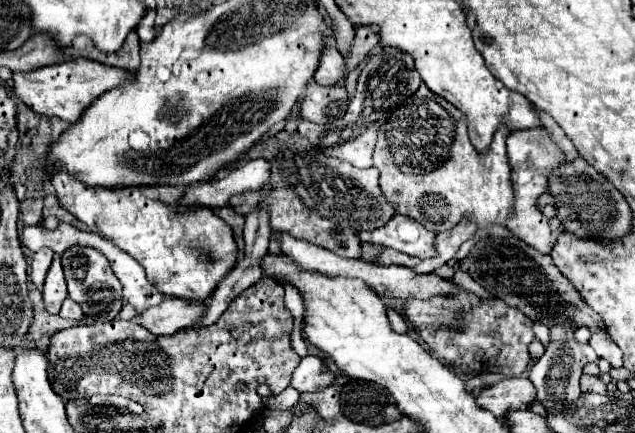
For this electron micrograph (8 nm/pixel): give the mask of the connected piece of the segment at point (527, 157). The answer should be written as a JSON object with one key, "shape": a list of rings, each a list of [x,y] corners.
{"shape":[[[517,131],[507,137],[507,157],[511,165],[511,179],[515,189],[515,217],[507,223],[507,227],[527,245],[539,249],[541,253],[549,253],[549,235],[551,229],[547,225],[549,219],[545,219],[537,207],[535,201],[541,193],[547,191],[547,177],[543,171],[549,171],[565,161],[563,151],[553,143],[551,135],[543,131]]]}

